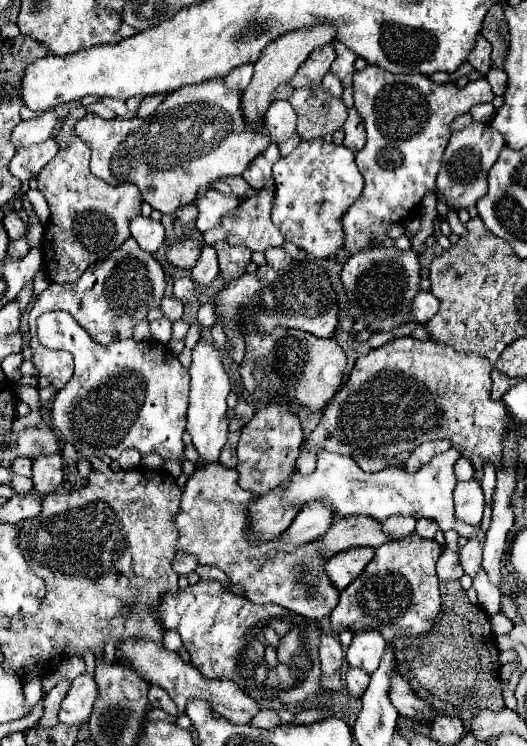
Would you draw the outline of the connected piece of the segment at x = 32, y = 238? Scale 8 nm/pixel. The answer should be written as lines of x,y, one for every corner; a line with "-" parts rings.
34,212
34,220
30,220
30,226
28,226
28,242
32,248
38,248
42,244
42,236
44,236
44,226
40,224
36,212

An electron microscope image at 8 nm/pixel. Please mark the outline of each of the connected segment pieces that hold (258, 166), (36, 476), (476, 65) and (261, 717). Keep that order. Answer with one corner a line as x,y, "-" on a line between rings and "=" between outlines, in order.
270,144
262,154
258,154
246,168
246,172
242,172
242,178
254,188
254,190
260,190
264,188
270,178
272,178
272,166
278,162
280,158
280,152
278,152
278,146
276,144
=
60,454
46,456
34,460
34,474
32,474
34,490
38,496
52,494
64,482
64,462
=
478,34
478,36
476,36
474,52
470,52
468,62
470,62
470,66
472,66
474,70
478,70
482,76
486,76
486,72
492,68
492,64
490,64
490,52
492,52
490,42
488,42
486,38
482,38
482,34
=
260,710
258,716
254,716
254,720
250,720
250,726
254,728
274,728
278,726
280,720
278,720
278,714
274,710

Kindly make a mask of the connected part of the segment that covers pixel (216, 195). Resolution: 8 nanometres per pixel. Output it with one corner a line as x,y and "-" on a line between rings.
210,188
206,194
198,196
194,200
194,204
198,208
196,228
198,228
198,232
206,232
206,230
214,228
222,216
226,216
232,208
236,208
240,204
240,200
236,196
226,196
222,192
216,192

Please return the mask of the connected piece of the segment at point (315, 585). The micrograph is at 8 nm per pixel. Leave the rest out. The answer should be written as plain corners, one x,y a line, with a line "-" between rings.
218,462
196,468
196,472
188,478
182,494
180,514
176,516
176,526
180,532
178,550
194,554
200,564
224,570
234,584
244,588
246,598
254,604
272,602
308,620
322,620
330,616
340,594
324,572
326,558
320,554
318,544
310,542
294,552
278,550
278,538
258,546
246,544
246,520
252,500
254,494
238,486
236,470
224,468

